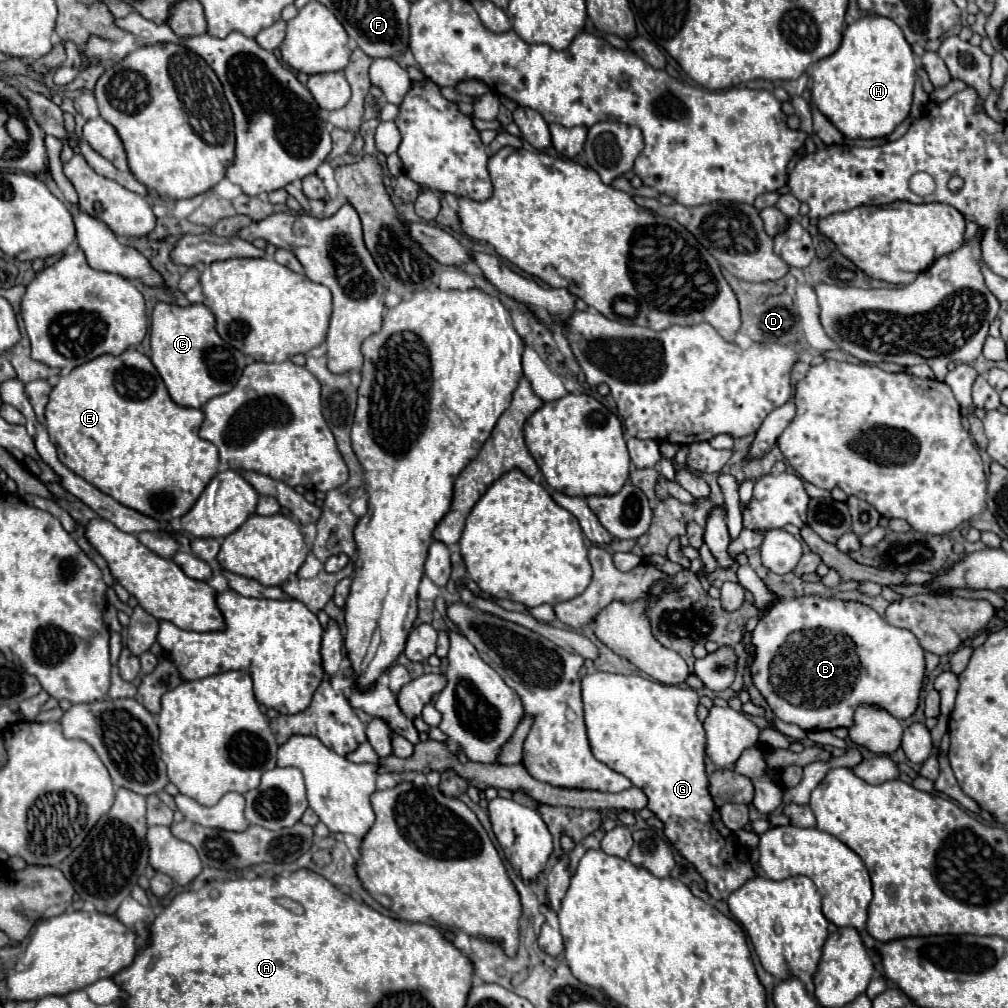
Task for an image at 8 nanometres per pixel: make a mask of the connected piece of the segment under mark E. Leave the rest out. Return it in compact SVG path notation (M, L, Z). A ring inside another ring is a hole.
M128 348L124 354L120 356L112 356L112 354L102 354L82 366L76 366L70 374L62 376L60 382L52 388L50 392L50 402L46 406L46 428L48 428L48 434L50 434L50 440L52 444L58 448L58 458L64 466L68 466L74 474L78 474L80 478L84 478L86 482L90 482L92 486L96 486L100 492L104 494L110 494L116 502L156 520L156 522L170 522L174 518L182 518L192 506L194 502L198 500L198 496L202 494L202 490L206 488L206 484L216 476L218 472L218 466L220 466L220 460L218 460L218 450L212 442L208 440L202 440L198 436L198 430L200 430L200 424L204 422L204 412L202 410L196 410L196 408L182 408L178 404L172 402L172 398L168 396L168 390L160 378L160 374L156 372L154 364L150 362L148 356L140 354L138 350L132 350Z

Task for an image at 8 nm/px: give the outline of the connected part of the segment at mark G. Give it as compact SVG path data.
M592 672L582 678L582 700L584 720L594 756L612 770L630 778L634 786L648 794L648 808L666 824L664 834L672 842L672 846L706 878L710 898L726 900L730 892L734 892L754 876L754 870L746 850L722 824L716 806L712 806L712 798L708 798L708 790L704 790L704 782L708 782L708 776L704 772L706 738L702 722L696 716L698 694L688 686L668 686L646 680L638 674L622 676L610 672Z

